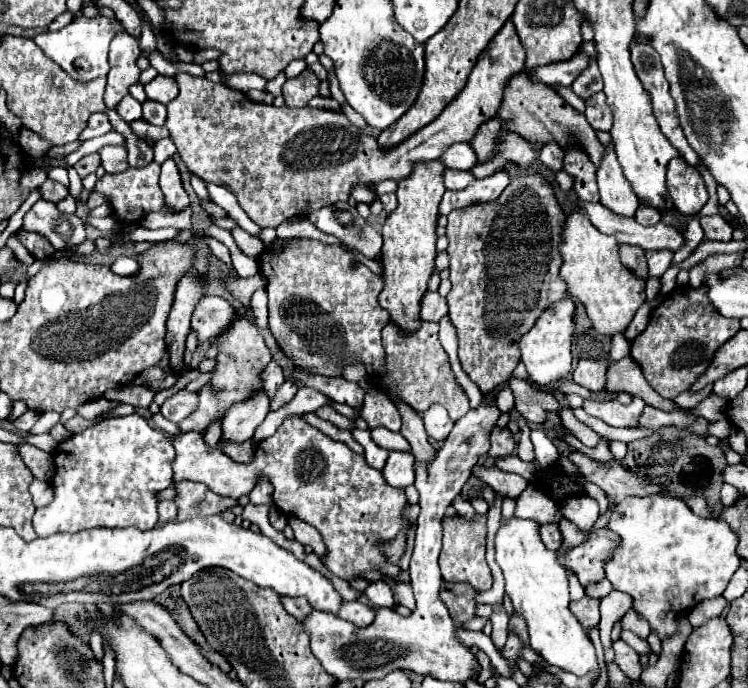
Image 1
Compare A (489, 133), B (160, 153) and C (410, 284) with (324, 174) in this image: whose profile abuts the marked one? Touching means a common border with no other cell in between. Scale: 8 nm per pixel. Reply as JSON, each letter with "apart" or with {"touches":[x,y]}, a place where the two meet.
{"A":{"touches":[479,126]},"B":{"touches":[173,143]},"C":{"touches":[417,165]}}

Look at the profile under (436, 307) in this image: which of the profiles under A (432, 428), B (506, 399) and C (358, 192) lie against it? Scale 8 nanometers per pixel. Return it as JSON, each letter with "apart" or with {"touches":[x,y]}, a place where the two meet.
{"A":"apart","B":"apart","C":"apart"}

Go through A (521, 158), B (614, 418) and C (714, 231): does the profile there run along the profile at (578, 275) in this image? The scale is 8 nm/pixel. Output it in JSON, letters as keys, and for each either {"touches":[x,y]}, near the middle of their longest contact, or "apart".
{"A":"apart","B":"apart","C":"apart"}

